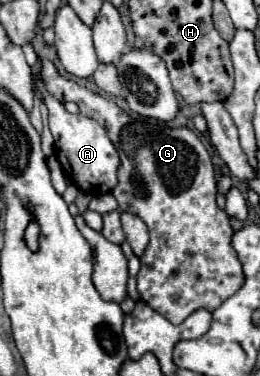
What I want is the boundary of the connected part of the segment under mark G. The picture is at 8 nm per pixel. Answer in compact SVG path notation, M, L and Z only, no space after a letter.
M51 61L43 65L41 77L45 89L57 101L61 103L75 101L79 105L79 113L103 125L111 143L119 153L119 161L121 161L117 171L119 183L111 193L119 203L119 211L135 213L147 223L149 237L151 237L141 257L141 269L137 273L137 291L141 299L149 307L155 307L155 311L167 317L171 323L181 323L197 309L215 311L225 299L229 299L229 295L233 295L243 285L243 269L237 259L237 251L231 245L233 229L229 225L229 217L225 211L217 207L215 201L217 183L215 183L213 163L199 137L189 129L169 129L165 125L149 125L149 123L145 131L145 121L137 121L129 117L113 101L77 85L71 79L61 77Z

